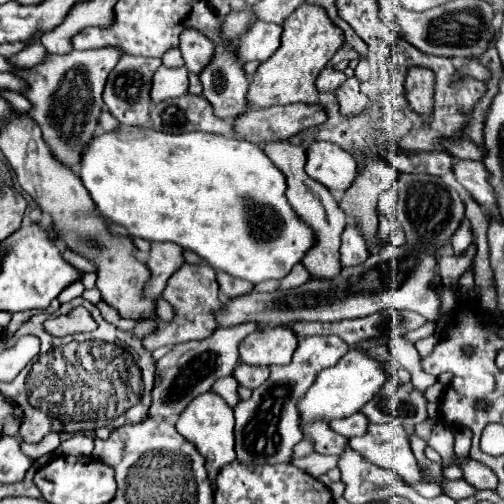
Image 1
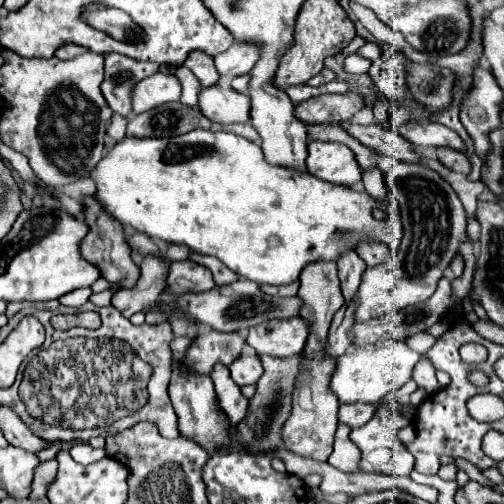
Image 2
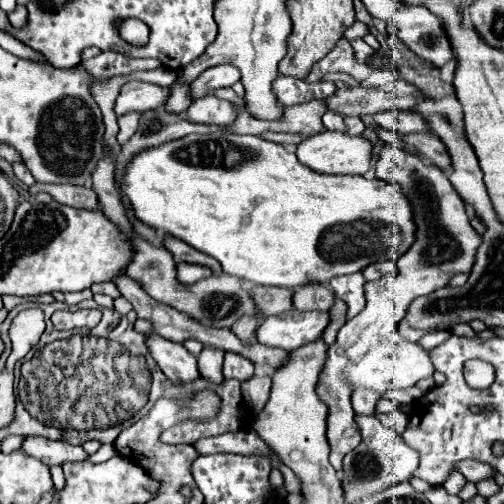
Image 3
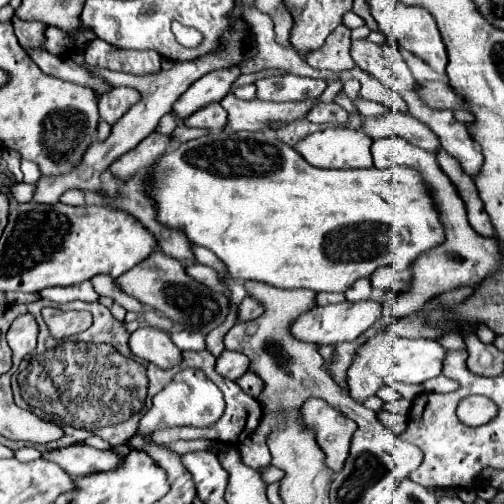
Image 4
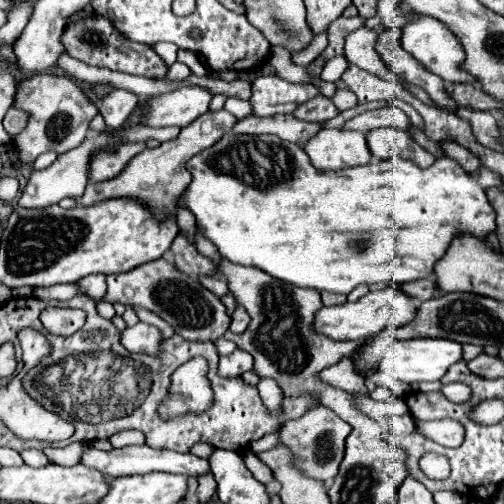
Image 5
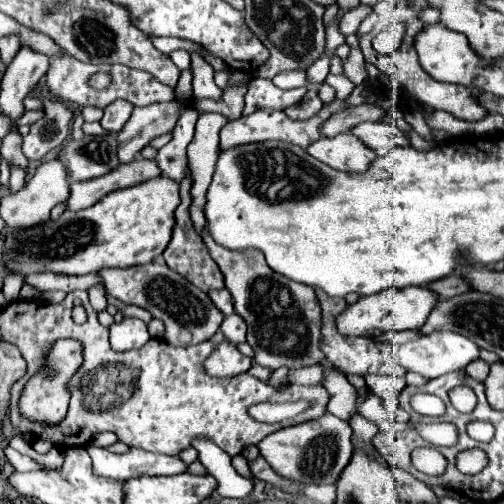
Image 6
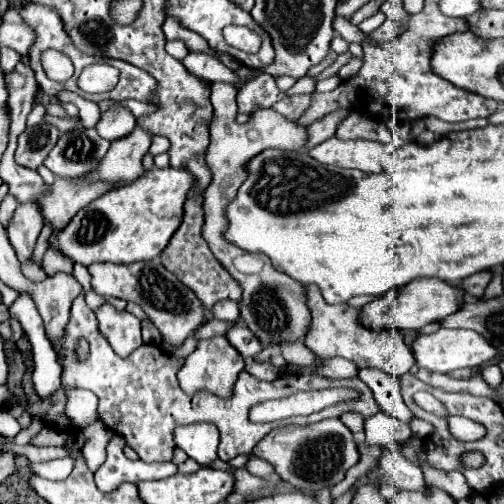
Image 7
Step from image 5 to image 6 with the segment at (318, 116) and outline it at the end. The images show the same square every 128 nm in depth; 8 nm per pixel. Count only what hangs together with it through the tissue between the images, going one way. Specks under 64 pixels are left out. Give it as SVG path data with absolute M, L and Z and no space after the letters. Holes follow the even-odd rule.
M310 86L304 100L300 100L300 104L292 106L292 108L284 108L284 112L292 118L292 120L308 120L312 116L316 116L322 108L322 100L318 98L318 88Z

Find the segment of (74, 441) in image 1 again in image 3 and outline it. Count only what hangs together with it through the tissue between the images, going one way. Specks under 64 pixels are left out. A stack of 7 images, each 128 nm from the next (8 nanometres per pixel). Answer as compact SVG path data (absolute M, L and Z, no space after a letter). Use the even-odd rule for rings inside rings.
M102 444L100 450L90 456L90 460L92 460L92 462L104 462L104 460L110 460L112 456L116 456L116 454L118 454L118 452L116 452L114 444Z

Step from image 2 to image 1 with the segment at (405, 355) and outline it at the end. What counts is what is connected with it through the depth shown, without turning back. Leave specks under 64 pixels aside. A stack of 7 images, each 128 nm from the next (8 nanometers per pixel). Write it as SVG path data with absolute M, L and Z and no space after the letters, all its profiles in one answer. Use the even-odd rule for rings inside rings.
M350 350L344 358L340 358L338 364L320 372L320 376L316 378L312 388L298 402L300 418L302 418L302 422L346 418L346 416L358 412L368 400L372 400L376 396L376 392L380 392L380 388L388 380L390 380L390 372L386 370L386 366L382 362L378 362L368 352Z

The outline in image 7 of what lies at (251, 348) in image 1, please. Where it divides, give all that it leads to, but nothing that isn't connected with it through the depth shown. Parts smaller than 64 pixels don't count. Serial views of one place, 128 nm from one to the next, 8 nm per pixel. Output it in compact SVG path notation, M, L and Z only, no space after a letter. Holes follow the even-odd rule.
M412 280L402 288L394 288L388 294L376 298L362 308L362 322L366 328L396 328L396 330L418 330L430 322L440 322L444 316L460 310L464 304L464 292L458 286L444 284L444 280Z

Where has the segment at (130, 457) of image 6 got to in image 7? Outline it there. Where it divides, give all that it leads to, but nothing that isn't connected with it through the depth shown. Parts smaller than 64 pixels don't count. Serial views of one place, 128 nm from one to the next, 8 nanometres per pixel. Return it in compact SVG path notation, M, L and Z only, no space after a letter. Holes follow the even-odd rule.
M114 434L106 446L106 462L94 474L96 486L102 492L114 492L124 482L144 482L144 480L162 480L176 474L176 466L172 462L142 462L128 460L122 452L120 442L126 442L120 434Z

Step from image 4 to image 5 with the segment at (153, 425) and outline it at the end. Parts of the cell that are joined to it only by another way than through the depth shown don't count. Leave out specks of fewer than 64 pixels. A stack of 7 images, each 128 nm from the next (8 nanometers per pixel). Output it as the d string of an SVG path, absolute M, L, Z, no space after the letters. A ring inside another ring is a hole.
M196 356L172 374L170 396L160 404L160 414L182 416L186 412L204 412L212 404L212 388L206 378L208 364L204 358Z

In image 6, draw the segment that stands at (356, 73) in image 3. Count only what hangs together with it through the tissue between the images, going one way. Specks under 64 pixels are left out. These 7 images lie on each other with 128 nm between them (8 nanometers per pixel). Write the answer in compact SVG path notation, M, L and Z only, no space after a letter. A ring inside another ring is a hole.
M360 4L360 6L356 6L354 10L346 12L346 14L342 16L342 22L340 22L342 34L356 34L360 22L362 22L370 12L372 12L372 6L366 6L366 4Z

